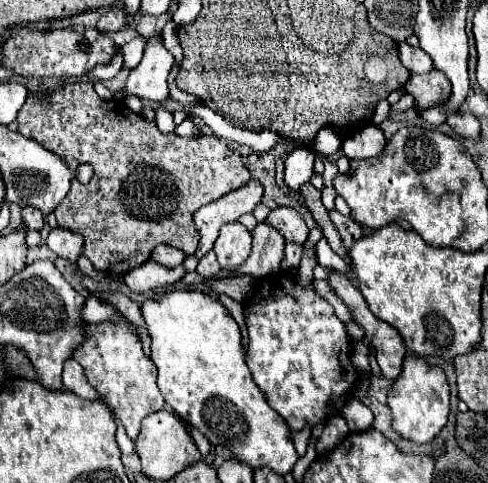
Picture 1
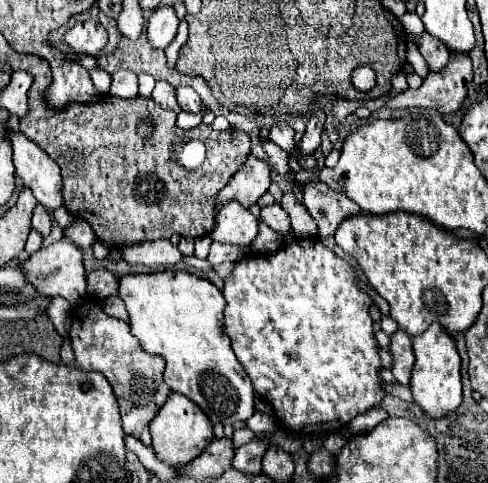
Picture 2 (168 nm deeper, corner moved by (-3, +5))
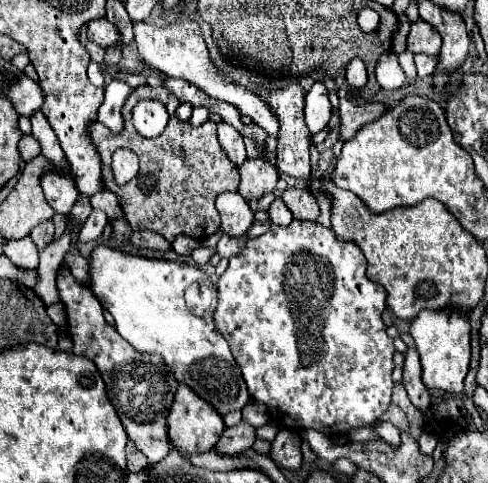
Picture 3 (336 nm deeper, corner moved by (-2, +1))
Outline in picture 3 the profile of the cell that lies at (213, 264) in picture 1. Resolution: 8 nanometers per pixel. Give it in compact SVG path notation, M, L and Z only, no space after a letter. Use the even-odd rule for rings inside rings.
M221 237L219 243L217 243L217 255L219 257L233 257L237 255L241 249L239 249L239 239L233 239L233 237Z

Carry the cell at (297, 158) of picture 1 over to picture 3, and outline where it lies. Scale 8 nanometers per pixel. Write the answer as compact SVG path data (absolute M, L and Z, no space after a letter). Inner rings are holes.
M317 81L305 97L305 125L311 131L311 135L317 135L319 131L325 129L329 119L331 119L329 95L325 85Z

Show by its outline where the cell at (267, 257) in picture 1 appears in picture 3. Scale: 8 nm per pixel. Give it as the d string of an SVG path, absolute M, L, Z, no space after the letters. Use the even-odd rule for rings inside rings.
M275 199L275 201L271 203L271 207L269 207L267 213L269 213L269 221L275 223L275 225L287 227L287 225L293 221L293 215L289 213L289 209L285 207L285 203L283 203L281 199Z

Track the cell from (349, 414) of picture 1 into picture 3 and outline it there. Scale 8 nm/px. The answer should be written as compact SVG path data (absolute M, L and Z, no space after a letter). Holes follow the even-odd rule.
M379 421L379 423L371 425L371 427L375 429L375 433L377 433L383 441L389 441L389 443L397 445L397 441L399 441L399 429L397 429L393 423L389 423L389 421Z

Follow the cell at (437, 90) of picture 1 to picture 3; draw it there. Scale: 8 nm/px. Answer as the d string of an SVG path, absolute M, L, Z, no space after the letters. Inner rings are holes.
M415 21L411 23L409 35L407 35L407 49L411 53L425 53L429 57L437 57L441 49L441 37L437 29L433 29L425 21Z

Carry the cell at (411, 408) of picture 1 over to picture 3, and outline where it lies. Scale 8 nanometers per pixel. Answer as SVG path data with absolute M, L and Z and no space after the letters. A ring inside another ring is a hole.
M421 311L411 321L411 337L415 339L417 353L421 357L423 367L423 383L429 391L441 391L441 393L463 393L463 379L469 369L469 321L465 313L429 313Z

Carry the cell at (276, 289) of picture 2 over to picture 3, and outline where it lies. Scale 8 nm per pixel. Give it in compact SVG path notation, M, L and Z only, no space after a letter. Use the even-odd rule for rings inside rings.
M297 219L287 227L271 225L271 229L265 235L261 235L257 239L249 239L245 249L239 255L229 259L229 267L221 275L219 285L217 285L219 305L215 309L215 327L225 337L225 341L229 343L231 353L233 353L237 365L241 367L243 379L247 381L251 399L267 405L267 411L269 411L273 423L277 423L281 427L289 427L289 429L317 429L317 431L325 433L327 437L333 437L333 435L349 433L351 429L357 429L357 427L363 427L363 425L373 425L387 411L387 407L391 403L391 389L393 389L391 371L393 371L393 353L395 353L393 339L387 337L385 325L381 321L381 313L385 309L385 295L387 293L381 285L367 279L365 269L367 269L367 261L365 261L361 249L355 243L339 239L331 229L327 229L319 223L297 221ZM291 301L297 301L295 313L291 309Z

